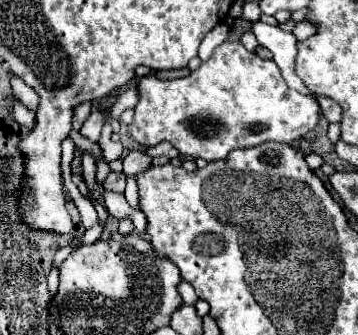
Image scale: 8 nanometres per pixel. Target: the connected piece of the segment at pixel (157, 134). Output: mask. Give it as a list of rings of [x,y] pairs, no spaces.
[[[225,41],[191,75],[161,81],[145,75],[135,85],[139,103],[135,105],[129,131],[143,147],[169,141],[181,157],[217,161],[231,149],[255,147],[265,141],[291,143],[301,139],[321,119],[321,107],[315,99],[297,93],[285,85],[275,61],[265,61],[251,53],[243,43]]]

